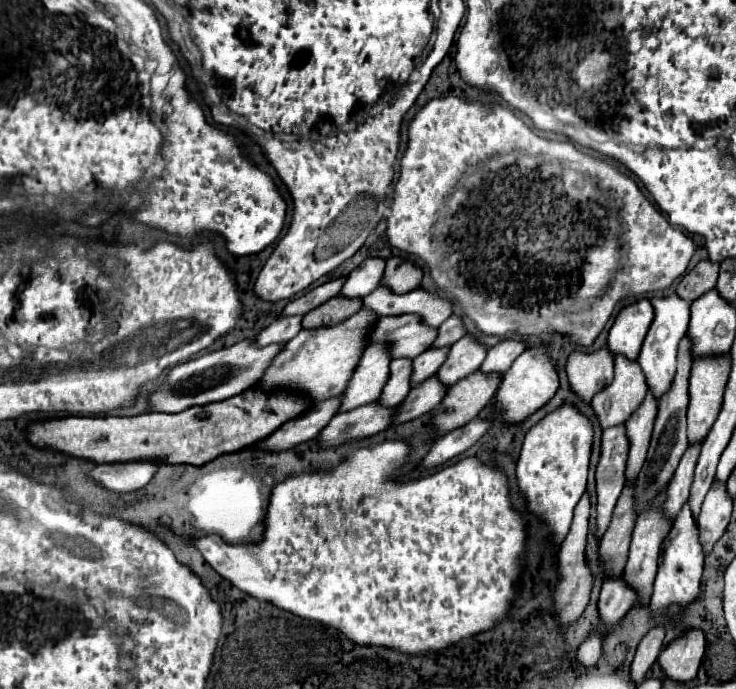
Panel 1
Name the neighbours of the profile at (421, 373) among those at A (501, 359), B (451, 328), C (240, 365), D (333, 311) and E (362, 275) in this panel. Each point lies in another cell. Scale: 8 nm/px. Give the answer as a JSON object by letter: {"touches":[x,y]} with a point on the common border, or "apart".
{"A":"apart","B":{"touches":[439,346]},"C":"apart","D":"apart","E":"apart"}

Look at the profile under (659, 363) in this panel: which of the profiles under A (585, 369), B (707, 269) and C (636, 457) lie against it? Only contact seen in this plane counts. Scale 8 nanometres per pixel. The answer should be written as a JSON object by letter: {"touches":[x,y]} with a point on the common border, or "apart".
{"A":"apart","B":{"touches":[681,298]},"C":{"touches":[652,394]}}

